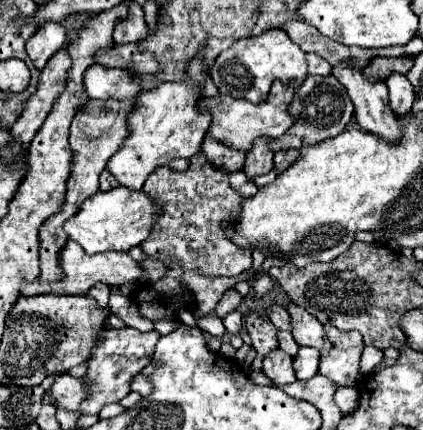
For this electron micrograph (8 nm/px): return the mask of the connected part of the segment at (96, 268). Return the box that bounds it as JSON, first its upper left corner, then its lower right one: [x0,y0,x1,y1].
[22,241,144,297]

